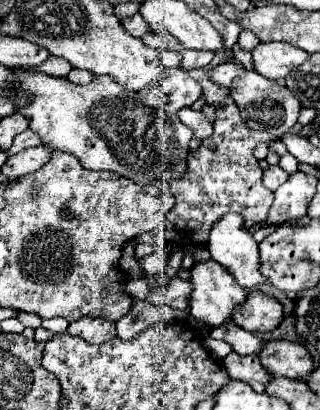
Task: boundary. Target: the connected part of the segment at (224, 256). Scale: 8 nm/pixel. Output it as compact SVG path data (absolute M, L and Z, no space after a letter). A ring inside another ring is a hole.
M228 212L224 214L210 230L210 240L208 240L208 252L212 254L212 258L216 262L220 262L234 278L236 282L246 288L246 290L254 290L258 286L262 286L266 282L266 278L258 272L260 268L260 258L258 258L258 242L254 240L252 232L244 226L244 218L236 212Z

